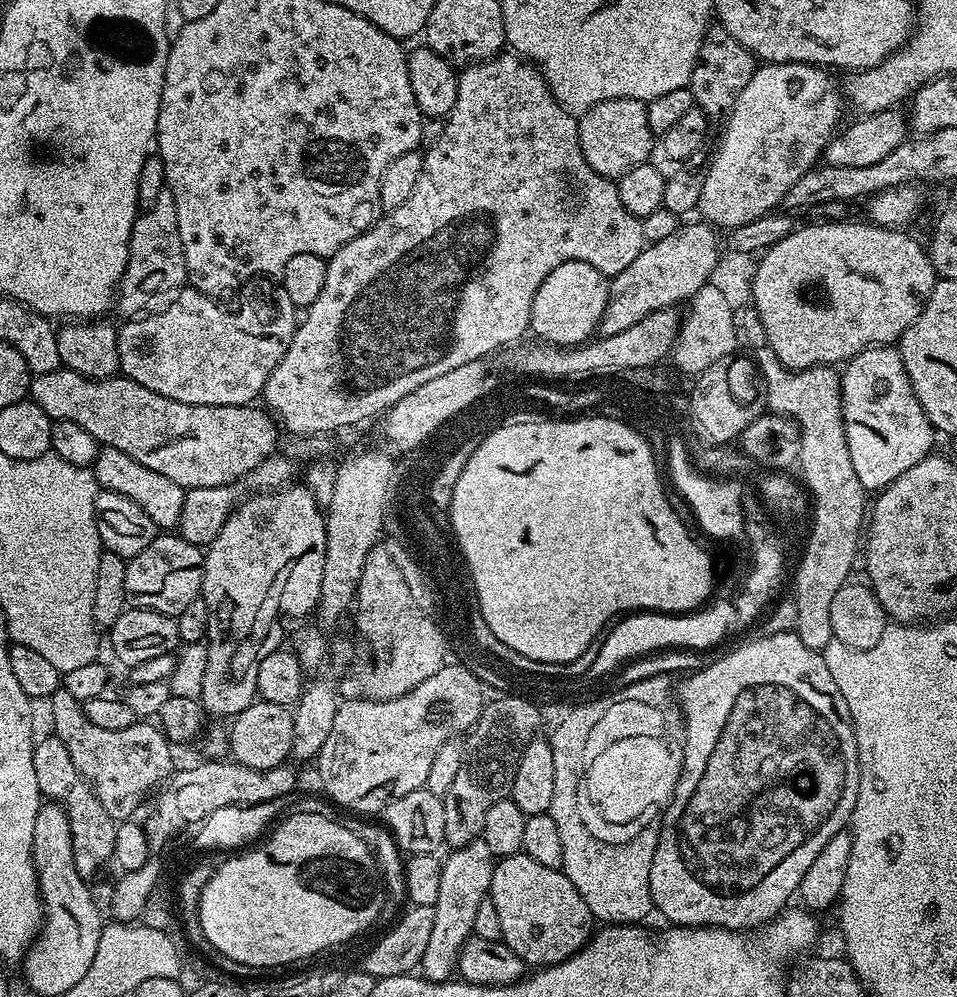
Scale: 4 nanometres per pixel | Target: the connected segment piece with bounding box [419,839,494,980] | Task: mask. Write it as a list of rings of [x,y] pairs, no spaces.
[[[476,839],[461,848],[453,848],[442,860],[442,886],[438,886],[438,898],[432,905],[434,930],[426,954],[422,954],[419,971],[426,980],[451,980],[456,972],[458,954],[472,935],[474,917],[478,905],[489,899],[492,890],[492,866],[494,857],[485,848],[481,839]]]

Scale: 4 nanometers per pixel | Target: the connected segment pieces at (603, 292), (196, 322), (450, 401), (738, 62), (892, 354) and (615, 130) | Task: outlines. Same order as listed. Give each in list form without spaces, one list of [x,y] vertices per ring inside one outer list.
[[[562,262],[558,270],[550,270],[538,286],[538,294],[534,294],[534,306],[530,310],[530,332],[537,341],[553,346],[579,346],[593,339],[594,333],[599,329],[600,320],[608,305],[609,277],[602,275],[594,266],[586,262]]]
[[[268,278],[245,284],[243,296],[244,301],[237,312],[220,312],[221,305],[212,297],[203,296],[197,288],[185,286],[159,310],[119,325],[116,337],[120,372],[129,380],[146,386],[146,390],[154,390],[154,394],[174,398],[174,402],[206,406],[251,405],[255,401],[252,399],[255,396],[257,399],[263,393],[274,366],[282,362],[282,354],[286,354],[294,338],[297,330],[294,314],[297,307],[294,302],[290,302],[290,294],[286,294],[279,283]]]
[[[475,360],[466,362],[466,366],[458,366],[454,370],[449,370],[447,374],[442,374],[438,378],[433,378],[431,382],[422,382],[418,390],[414,390],[414,395],[406,394],[404,402],[400,402],[399,408],[396,408],[390,416],[387,423],[384,423],[384,432],[387,433],[388,440],[398,448],[411,447],[414,443],[424,439],[429,432],[432,432],[440,421],[445,417],[456,412],[456,409],[462,408],[481,390],[481,375],[486,371],[484,360]]]
[[[709,31],[703,46],[700,47],[690,85],[696,99],[696,107],[702,110],[702,114],[706,114],[709,125],[727,124],[730,114],[734,110],[734,102],[738,98],[738,94],[742,94],[742,86],[746,86],[746,82],[750,82],[757,67],[756,57],[751,52],[747,52],[734,38],[730,38],[727,32]]]
[[[877,346],[867,348],[852,357],[843,365],[842,375],[840,377],[840,397],[842,398],[842,418],[844,419],[844,429],[846,430],[846,446],[850,446],[850,462],[854,462],[854,474],[858,474],[858,482],[862,482],[862,486],[866,490],[883,490],[898,479],[902,474],[906,474],[906,470],[910,470],[910,466],[914,466],[918,462],[922,462],[922,458],[926,458],[933,451],[932,443],[938,439],[937,433],[934,431],[932,423],[926,418],[926,414],[922,410],[922,406],[918,402],[918,398],[914,394],[914,386],[910,386],[910,378],[906,374],[906,366],[900,357],[899,347],[896,346]]]
[[[614,98],[606,102],[598,102],[589,112],[578,120],[578,138],[582,146],[582,154],[586,154],[586,162],[598,174],[609,180],[619,180],[626,170],[634,170],[634,166],[647,164],[653,159],[652,143],[654,137],[650,130],[650,122],[646,122],[647,103],[634,98]]]

